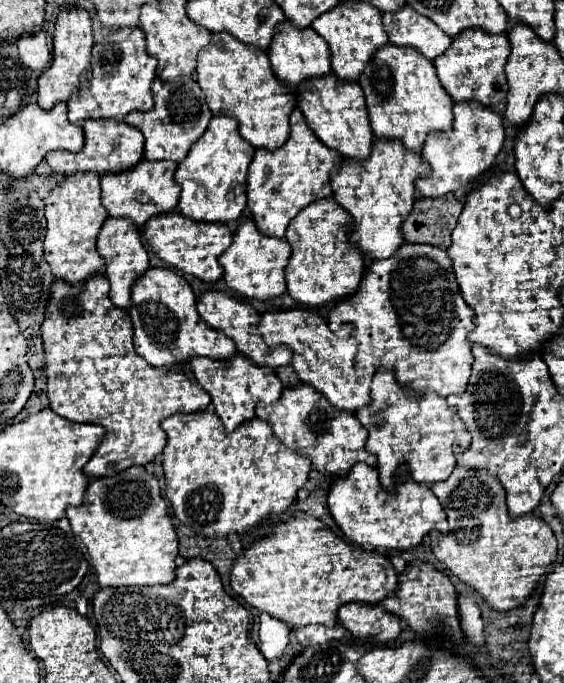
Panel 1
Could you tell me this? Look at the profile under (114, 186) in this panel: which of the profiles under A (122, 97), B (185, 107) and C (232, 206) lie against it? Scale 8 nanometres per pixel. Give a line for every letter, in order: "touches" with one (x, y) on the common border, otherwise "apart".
A: apart
B: touches (161, 160)
C: touches (178, 184)

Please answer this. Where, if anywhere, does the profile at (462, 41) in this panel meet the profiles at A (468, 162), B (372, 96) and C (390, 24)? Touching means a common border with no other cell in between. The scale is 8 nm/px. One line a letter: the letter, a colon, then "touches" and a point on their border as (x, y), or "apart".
A: touches (474, 100)
B: touches (440, 82)
C: touches (445, 50)

